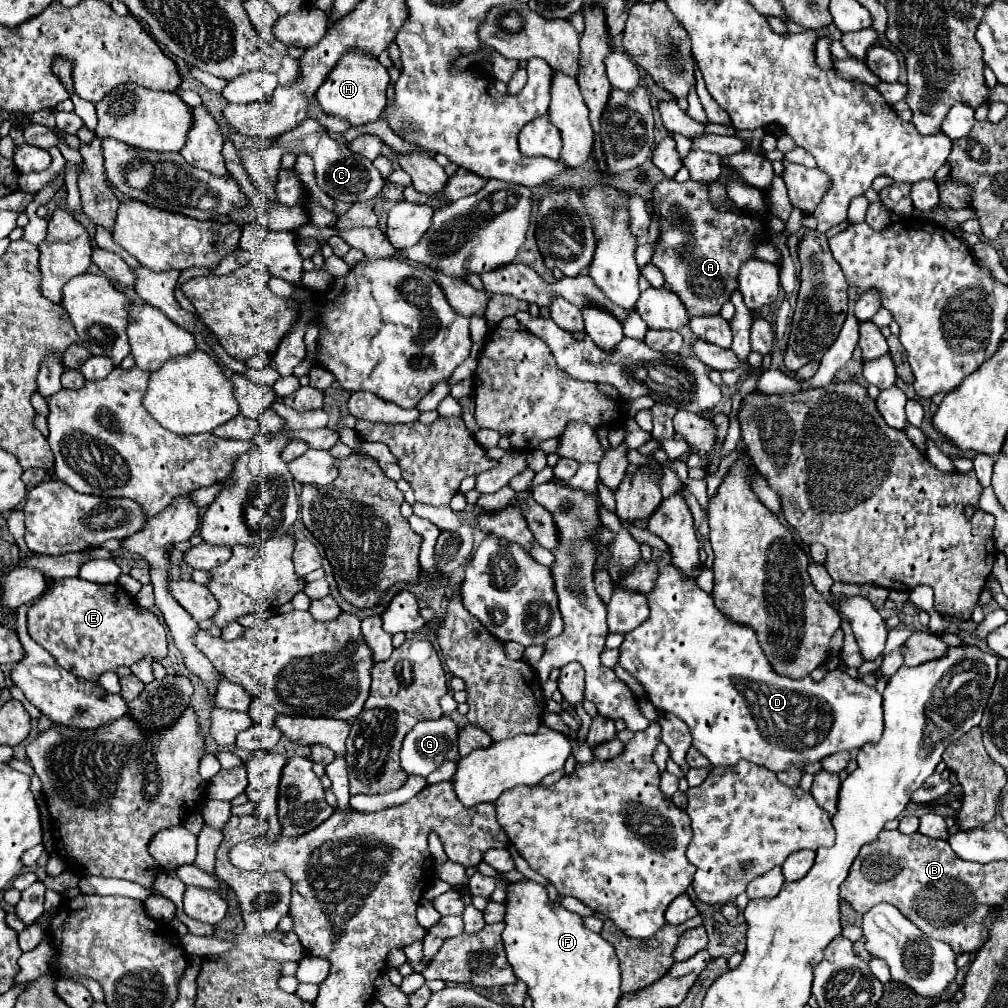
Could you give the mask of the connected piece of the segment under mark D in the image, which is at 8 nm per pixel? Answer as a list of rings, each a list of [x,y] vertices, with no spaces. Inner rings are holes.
[[[669,564],[661,570],[659,578],[657,578],[657,586],[653,590],[653,594],[649,594],[649,608],[651,608],[651,614],[649,618],[637,626],[635,630],[631,630],[629,634],[625,634],[625,640],[619,648],[619,666],[625,668],[633,678],[637,678],[645,692],[647,692],[647,698],[653,702],[653,706],[661,712],[671,712],[675,716],[679,716],[691,730],[691,736],[693,736],[693,748],[697,748],[705,758],[709,758],[709,762],[713,766],[735,766],[741,758],[749,760],[749,762],[755,762],[759,766],[765,766],[773,772],[787,772],[789,768],[799,768],[803,770],[805,766],[813,764],[813,762],[821,762],[823,758],[835,754],[835,752],[851,752],[851,750],[859,750],[863,748],[865,744],[871,744],[871,742],[879,742],[881,736],[883,736],[883,698],[881,694],[867,686],[863,680],[859,678],[853,678],[849,676],[845,670],[837,668],[833,672],[827,672],[825,678],[821,682],[815,682],[811,676],[805,676],[805,678],[787,678],[783,674],[777,674],[775,668],[769,664],[765,652],[761,650],[761,644],[757,640],[757,632],[751,628],[751,626],[743,626],[739,622],[731,622],[717,606],[715,606],[715,600],[711,594],[707,594],[705,590],[701,590],[697,586],[697,582],[693,578],[687,578],[681,570],[677,570],[677,566]]]

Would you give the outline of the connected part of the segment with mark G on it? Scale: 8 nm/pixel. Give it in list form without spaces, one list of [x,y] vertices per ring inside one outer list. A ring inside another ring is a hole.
[[[443,716],[419,722],[401,746],[401,768],[407,774],[429,776],[443,762],[459,760],[459,726]]]

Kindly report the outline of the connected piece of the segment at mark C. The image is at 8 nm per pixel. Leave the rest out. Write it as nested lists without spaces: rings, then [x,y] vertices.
[[[307,118],[303,120],[297,128],[273,138],[271,146],[263,152],[263,166],[269,174],[269,178],[275,176],[277,170],[277,158],[279,154],[309,154],[315,162],[315,178],[317,178],[317,186],[327,192],[331,198],[335,198],[337,202],[365,202],[375,198],[381,188],[383,188],[383,178],[379,174],[379,170],[373,166],[373,162],[361,154],[351,152],[347,146],[343,148],[339,142],[335,142],[329,132],[315,120],[315,118]]]

